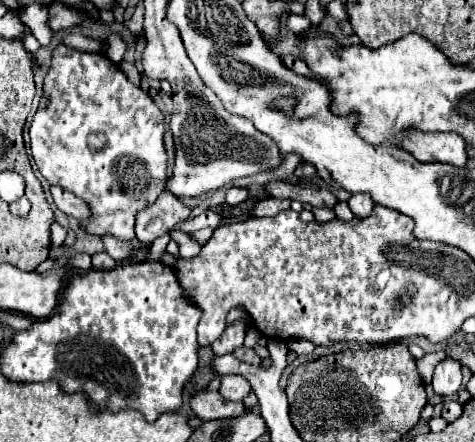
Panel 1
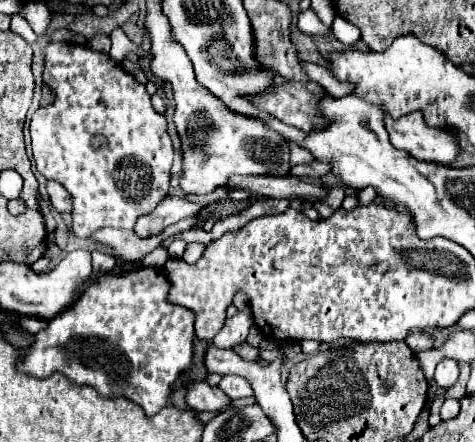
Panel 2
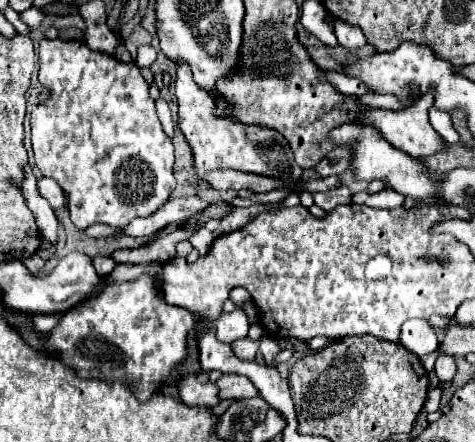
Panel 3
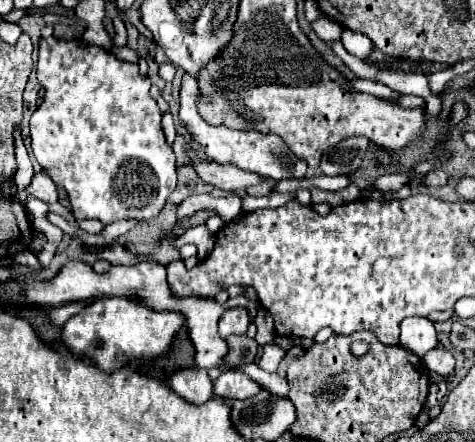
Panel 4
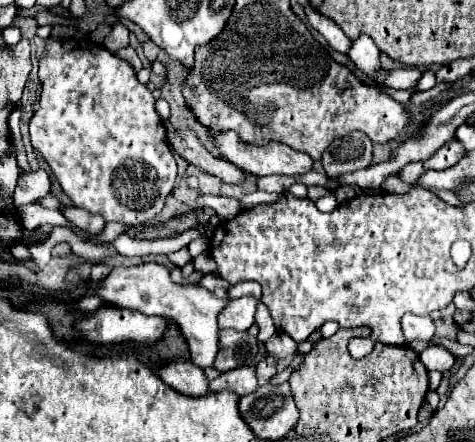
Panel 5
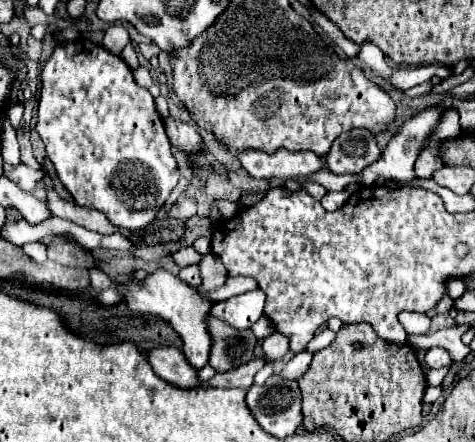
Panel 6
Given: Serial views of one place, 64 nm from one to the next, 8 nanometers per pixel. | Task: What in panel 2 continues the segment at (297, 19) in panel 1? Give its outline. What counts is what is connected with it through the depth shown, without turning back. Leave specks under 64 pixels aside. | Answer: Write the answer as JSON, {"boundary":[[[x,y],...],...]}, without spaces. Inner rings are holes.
{"boundary":[[[312,8],[298,16],[298,28],[310,36],[330,36],[330,26],[324,26]]]}

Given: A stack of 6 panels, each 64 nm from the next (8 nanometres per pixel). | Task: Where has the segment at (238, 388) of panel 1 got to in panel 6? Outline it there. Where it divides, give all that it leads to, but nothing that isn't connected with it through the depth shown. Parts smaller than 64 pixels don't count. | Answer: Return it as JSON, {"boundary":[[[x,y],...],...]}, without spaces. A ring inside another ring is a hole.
{"boundary":[[[254,358],[248,364],[242,364],[238,368],[232,368],[224,374],[214,374],[206,386],[210,388],[250,388],[254,382],[254,374],[266,364],[266,358]]]}

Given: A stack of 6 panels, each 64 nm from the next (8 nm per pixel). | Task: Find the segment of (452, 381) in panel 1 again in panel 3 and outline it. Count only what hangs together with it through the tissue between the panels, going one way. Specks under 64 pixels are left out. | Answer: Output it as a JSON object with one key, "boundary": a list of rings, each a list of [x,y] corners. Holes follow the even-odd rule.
{"boundary":[[[440,354],[440,356],[436,358],[434,370],[436,370],[440,382],[446,384],[446,382],[450,382],[450,380],[454,378],[454,374],[456,374],[456,362],[454,362],[454,358],[448,356],[448,354]]]}

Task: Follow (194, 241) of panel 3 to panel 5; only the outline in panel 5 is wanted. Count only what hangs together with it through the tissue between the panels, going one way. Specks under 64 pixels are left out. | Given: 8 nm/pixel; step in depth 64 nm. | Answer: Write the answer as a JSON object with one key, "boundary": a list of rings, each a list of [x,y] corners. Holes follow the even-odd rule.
{"boundary":[[[194,228],[186,230],[184,234],[176,236],[176,238],[164,238],[164,240],[132,240],[126,234],[120,234],[120,238],[116,238],[112,242],[114,250],[122,256],[146,256],[146,254],[170,254],[174,250],[180,250],[182,246],[190,244],[192,240],[200,238],[202,234]]]}

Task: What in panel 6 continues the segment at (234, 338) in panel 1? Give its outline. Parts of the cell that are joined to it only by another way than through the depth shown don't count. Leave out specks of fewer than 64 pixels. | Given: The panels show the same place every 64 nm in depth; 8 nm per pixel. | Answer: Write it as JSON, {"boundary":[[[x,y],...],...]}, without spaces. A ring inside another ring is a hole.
{"boundary":[[[258,288],[246,294],[232,296],[222,302],[214,302],[212,316],[228,322],[238,330],[246,330],[264,314],[264,302],[266,302],[266,296]]]}

